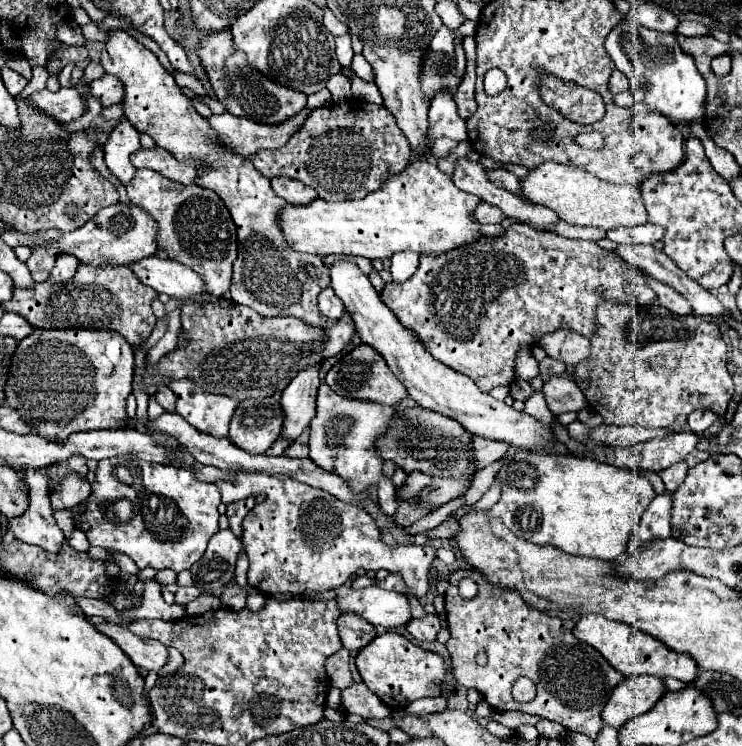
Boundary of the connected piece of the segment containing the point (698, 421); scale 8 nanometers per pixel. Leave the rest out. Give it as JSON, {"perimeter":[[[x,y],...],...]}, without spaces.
{"perimeter":[[[694,412],[688,416],[688,424],[690,424],[690,430],[694,434],[702,434],[708,426],[712,426],[712,422],[716,420],[716,414],[700,414],[700,412]]]}

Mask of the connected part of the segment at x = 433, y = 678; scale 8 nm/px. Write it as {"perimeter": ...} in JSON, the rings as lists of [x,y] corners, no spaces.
{"perimeter":[[[384,632],[376,636],[358,652],[356,666],[368,690],[372,690],[392,710],[404,710],[410,702],[420,698],[440,696],[446,676],[446,662],[440,654],[422,650],[398,632]]]}

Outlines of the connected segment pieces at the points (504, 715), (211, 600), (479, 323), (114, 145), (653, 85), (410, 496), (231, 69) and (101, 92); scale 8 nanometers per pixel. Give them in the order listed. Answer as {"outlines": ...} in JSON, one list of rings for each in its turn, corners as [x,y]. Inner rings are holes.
{"outlines":[[[[508,711],[493,712],[492,719],[500,722],[511,730],[516,730],[516,728],[522,724],[535,726],[540,718],[538,716],[524,714],[519,711]]],[[[202,594],[196,600],[192,600],[192,602],[186,604],[186,610],[188,610],[190,616],[204,614],[204,612],[208,612],[212,608],[220,608],[220,600],[216,596],[212,596],[212,594]]],[[[514,224],[498,238],[484,238],[436,258],[420,258],[416,274],[402,284],[386,284],[380,298],[406,328],[418,334],[420,342],[436,360],[452,370],[460,370],[460,374],[470,376],[480,390],[490,392],[496,386],[514,384],[520,350],[532,350],[546,334],[556,330],[572,330],[592,338],[600,302],[644,306],[648,304],[648,286],[640,270],[628,270],[614,252],[600,248],[596,242],[570,240],[554,232]],[[598,288],[604,294],[598,294]]],[[[122,120],[108,136],[104,144],[104,160],[108,170],[126,186],[136,176],[136,168],[130,160],[134,152],[138,152],[140,146],[140,132],[128,122]]],[[[626,22],[626,28],[616,28],[614,34],[610,32],[606,52],[614,60],[616,68],[626,72],[630,78],[632,90],[646,90],[644,104],[652,110],[660,110],[664,116],[672,118],[672,122],[680,120],[694,120],[706,116],[706,82],[696,70],[694,56],[686,54],[676,34],[672,32],[658,32],[640,26],[638,22]],[[626,54],[630,64],[626,64]]],[[[410,472],[410,474],[406,476],[404,486],[398,490],[398,502],[410,502],[410,504],[412,504],[412,500],[418,500],[420,490],[428,488],[430,482],[432,482],[432,476],[430,476],[430,474]]],[[[222,30],[214,36],[204,38],[198,48],[198,56],[208,72],[214,96],[226,106],[226,112],[230,112],[232,116],[242,116],[260,124],[280,124],[294,118],[306,106],[304,94],[288,90],[284,86],[276,86],[262,74],[256,74],[256,70],[248,68],[248,64],[244,62],[244,54],[236,54],[236,50],[232,50],[230,30]]],[[[104,72],[102,78],[90,82],[90,92],[102,102],[102,106],[112,106],[124,100],[124,86],[120,86],[118,76]]]]}

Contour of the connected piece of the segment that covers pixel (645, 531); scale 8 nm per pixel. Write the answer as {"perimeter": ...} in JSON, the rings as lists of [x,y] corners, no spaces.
{"perimeter":[[[670,492],[658,494],[648,510],[642,516],[642,522],[630,536],[630,546],[628,550],[636,550],[636,546],[642,546],[644,542],[652,538],[668,538],[670,536],[670,520],[672,520],[672,506],[674,506],[674,496]]]}

